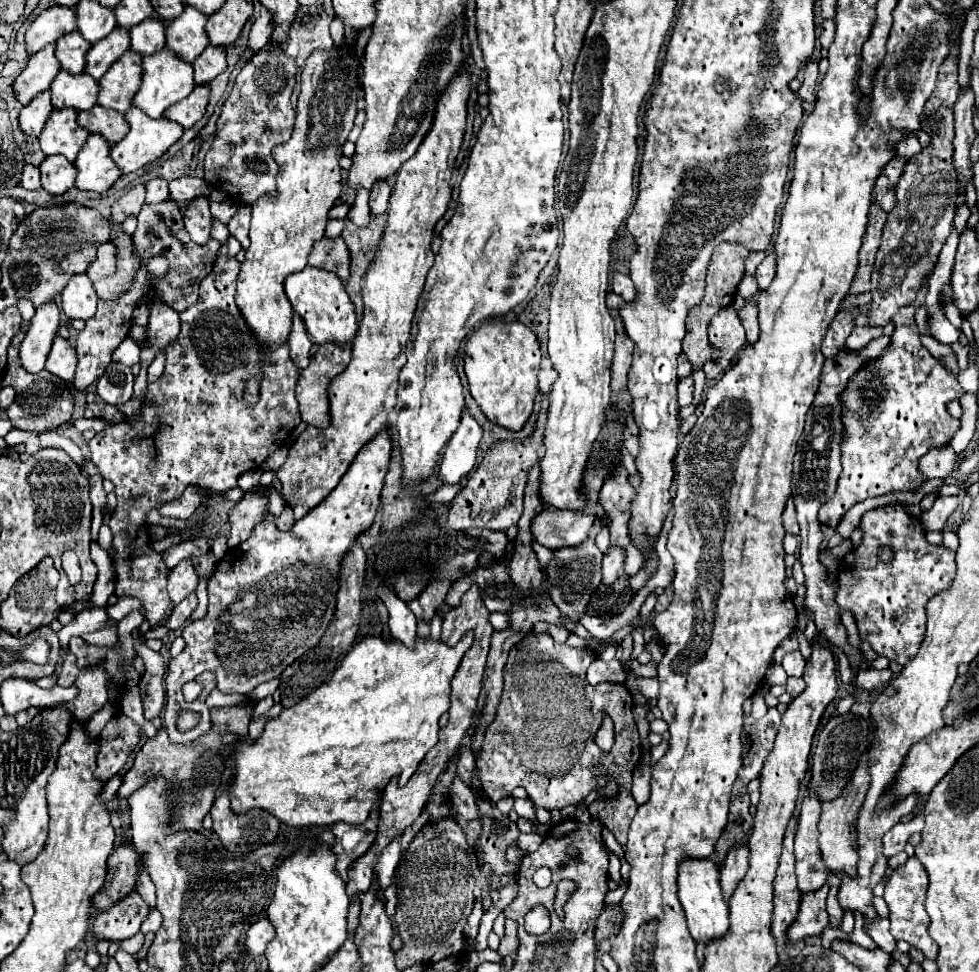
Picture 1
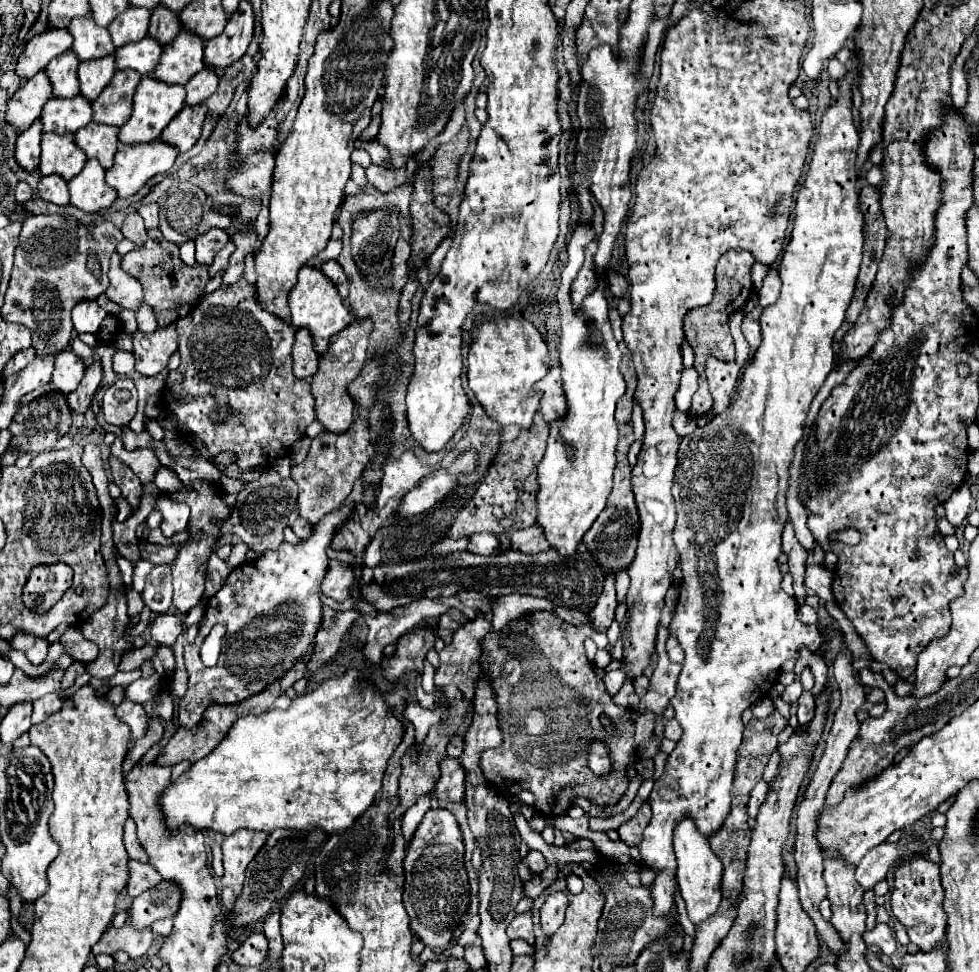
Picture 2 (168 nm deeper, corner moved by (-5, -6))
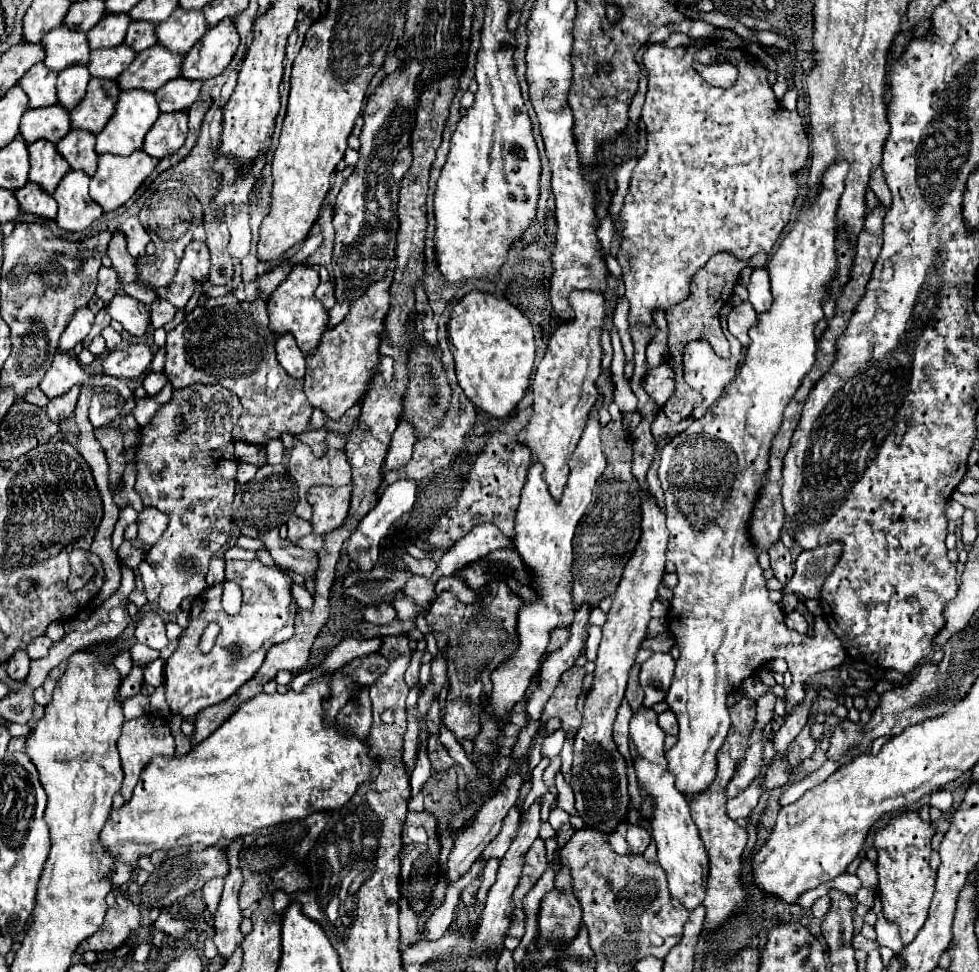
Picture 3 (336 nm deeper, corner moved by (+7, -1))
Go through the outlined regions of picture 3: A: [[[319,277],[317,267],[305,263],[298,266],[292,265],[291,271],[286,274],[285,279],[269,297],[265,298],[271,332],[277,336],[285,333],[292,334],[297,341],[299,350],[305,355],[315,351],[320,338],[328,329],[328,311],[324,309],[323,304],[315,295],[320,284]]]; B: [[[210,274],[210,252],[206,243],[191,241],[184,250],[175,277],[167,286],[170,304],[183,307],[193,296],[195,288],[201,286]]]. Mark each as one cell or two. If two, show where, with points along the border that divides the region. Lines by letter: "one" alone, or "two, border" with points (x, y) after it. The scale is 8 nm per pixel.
A: one
B: one

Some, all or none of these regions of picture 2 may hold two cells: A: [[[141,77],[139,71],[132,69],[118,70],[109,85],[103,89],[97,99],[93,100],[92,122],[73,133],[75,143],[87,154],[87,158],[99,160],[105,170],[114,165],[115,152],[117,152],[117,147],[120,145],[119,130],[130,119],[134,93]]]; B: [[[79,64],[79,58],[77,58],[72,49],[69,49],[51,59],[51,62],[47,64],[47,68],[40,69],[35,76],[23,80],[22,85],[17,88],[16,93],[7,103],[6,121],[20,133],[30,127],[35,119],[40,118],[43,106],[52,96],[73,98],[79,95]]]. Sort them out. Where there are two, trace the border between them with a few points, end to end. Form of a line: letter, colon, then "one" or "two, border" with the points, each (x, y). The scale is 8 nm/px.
A: two, border (92, 122), (116, 125), (119, 128)
B: two, border (46, 68), (45, 71), (50, 81), (52, 95)

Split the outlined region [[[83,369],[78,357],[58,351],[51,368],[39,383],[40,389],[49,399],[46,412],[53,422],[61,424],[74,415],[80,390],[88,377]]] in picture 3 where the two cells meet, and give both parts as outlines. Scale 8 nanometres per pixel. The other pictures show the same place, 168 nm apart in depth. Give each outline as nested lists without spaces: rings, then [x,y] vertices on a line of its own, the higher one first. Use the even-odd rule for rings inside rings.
[[[58,351],[39,387],[48,399],[63,396],[73,386],[87,382],[88,374],[83,369],[78,357]]]
[[[75,385],[66,394],[63,394],[63,396],[49,399],[46,407],[47,417],[53,422],[60,424],[72,417],[81,388],[82,385]]]

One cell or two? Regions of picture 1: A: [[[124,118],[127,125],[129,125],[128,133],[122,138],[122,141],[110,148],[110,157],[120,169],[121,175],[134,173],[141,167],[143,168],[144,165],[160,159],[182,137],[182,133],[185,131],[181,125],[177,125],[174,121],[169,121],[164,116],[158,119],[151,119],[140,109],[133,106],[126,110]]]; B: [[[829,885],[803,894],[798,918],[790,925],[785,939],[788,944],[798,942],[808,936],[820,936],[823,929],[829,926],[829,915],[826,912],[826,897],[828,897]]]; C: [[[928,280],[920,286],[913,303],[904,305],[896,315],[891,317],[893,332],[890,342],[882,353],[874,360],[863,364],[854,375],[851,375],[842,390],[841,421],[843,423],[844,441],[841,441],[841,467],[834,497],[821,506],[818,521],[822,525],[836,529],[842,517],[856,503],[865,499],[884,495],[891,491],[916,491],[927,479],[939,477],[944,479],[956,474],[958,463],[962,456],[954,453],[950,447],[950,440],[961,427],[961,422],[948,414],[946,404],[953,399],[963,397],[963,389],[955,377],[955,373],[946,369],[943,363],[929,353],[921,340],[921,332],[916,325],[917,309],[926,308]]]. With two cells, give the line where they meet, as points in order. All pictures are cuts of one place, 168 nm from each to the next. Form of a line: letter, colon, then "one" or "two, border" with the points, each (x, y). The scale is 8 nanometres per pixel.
A: one
B: one
C: two, border (948, 445), (931, 448), (918, 461), (919, 471), (927, 478)

